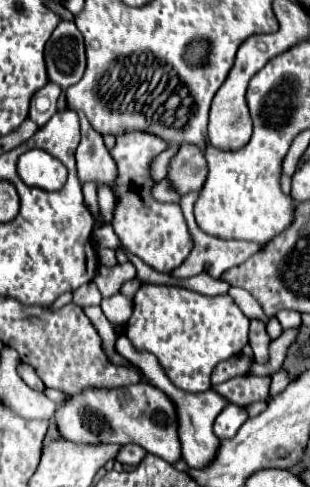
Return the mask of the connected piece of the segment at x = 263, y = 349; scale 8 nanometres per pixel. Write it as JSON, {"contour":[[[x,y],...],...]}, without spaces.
{"contour":[[[251,319],[251,331],[249,331],[249,345],[255,353],[255,361],[257,363],[267,363],[269,359],[269,347],[271,337],[265,331],[265,323],[261,319]]]}

